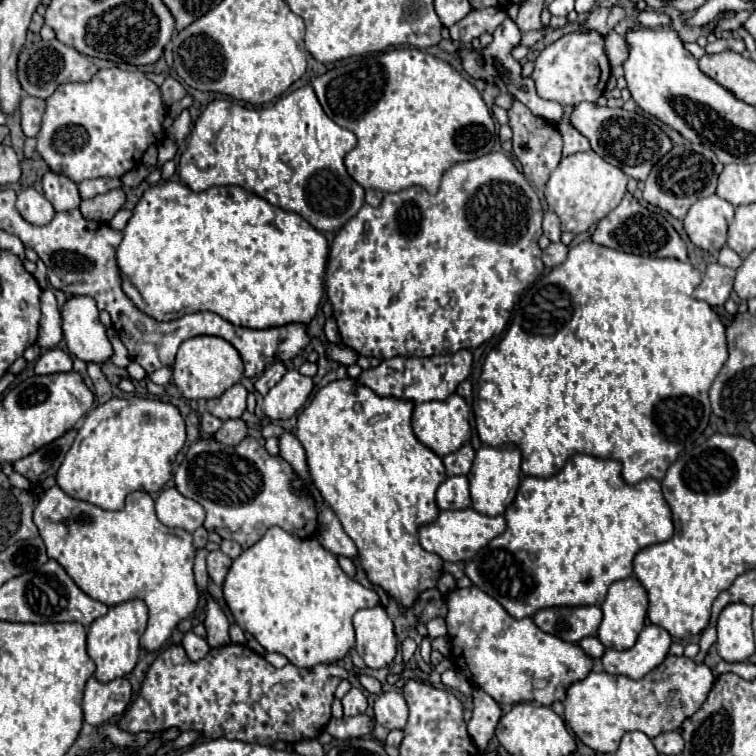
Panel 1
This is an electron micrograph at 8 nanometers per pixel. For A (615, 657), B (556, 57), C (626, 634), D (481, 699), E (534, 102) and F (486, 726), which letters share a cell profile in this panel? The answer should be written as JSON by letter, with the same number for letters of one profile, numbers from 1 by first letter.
{"A":1,"B":2,"C":3,"D":4,"E":5,"F":4}

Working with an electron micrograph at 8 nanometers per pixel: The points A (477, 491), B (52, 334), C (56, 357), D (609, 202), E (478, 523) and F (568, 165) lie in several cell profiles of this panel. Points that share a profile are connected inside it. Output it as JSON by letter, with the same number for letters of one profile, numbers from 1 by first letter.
{"A":1,"B":2,"C":3,"D":4,"E":5,"F":4}

